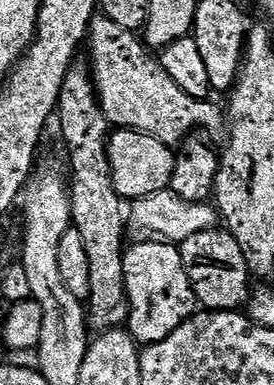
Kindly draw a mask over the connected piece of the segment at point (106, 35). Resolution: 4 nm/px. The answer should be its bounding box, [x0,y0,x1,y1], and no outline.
[89,16,224,148]

